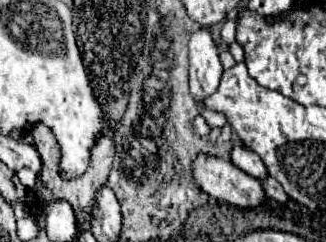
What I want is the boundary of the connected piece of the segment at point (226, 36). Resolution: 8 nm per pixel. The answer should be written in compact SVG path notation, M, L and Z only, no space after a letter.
M230 18L230 20L226 20L226 22L224 22L220 36L222 36L222 40L230 46L230 44L232 44L232 40L234 40L234 34L236 34L236 18Z

